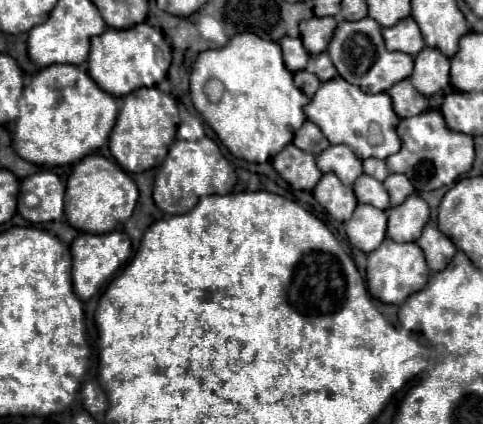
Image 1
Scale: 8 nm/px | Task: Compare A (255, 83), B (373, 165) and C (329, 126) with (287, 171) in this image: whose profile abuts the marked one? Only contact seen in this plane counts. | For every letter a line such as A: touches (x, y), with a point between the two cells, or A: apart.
A: touches (280, 151)
B: apart
C: apart

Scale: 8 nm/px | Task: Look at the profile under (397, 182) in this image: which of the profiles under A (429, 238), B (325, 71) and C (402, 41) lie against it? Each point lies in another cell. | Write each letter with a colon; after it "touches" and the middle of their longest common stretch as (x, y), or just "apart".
A: apart
B: apart
C: apart

